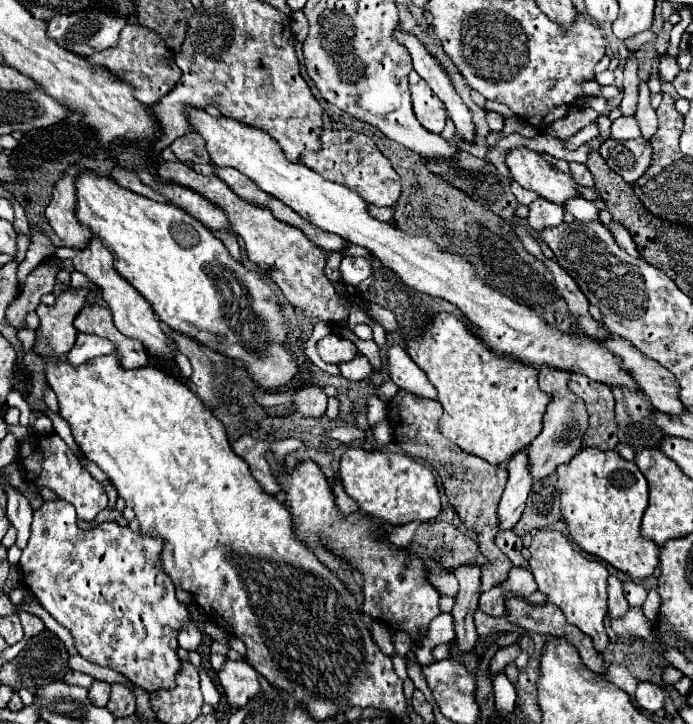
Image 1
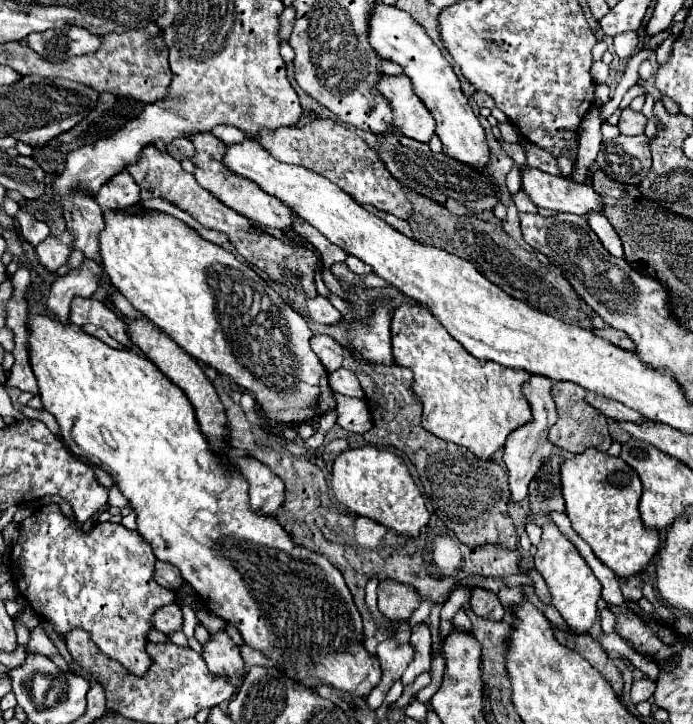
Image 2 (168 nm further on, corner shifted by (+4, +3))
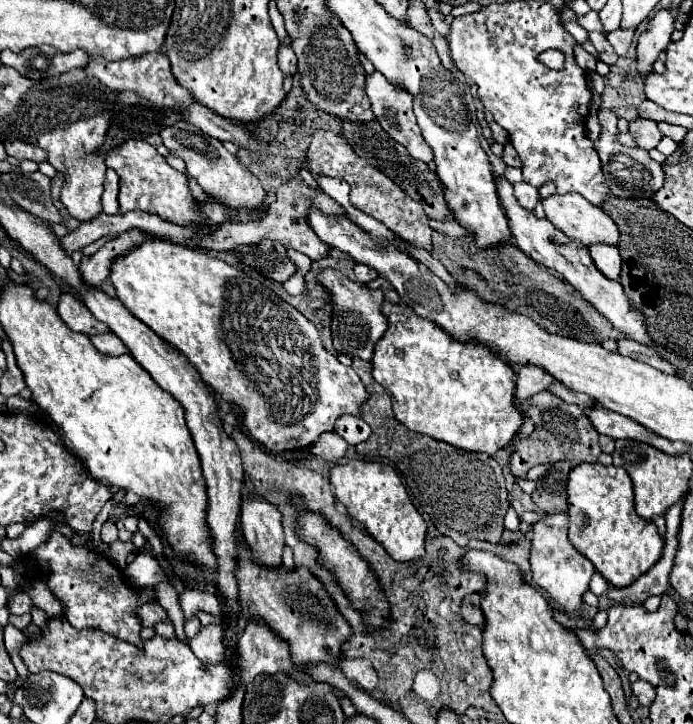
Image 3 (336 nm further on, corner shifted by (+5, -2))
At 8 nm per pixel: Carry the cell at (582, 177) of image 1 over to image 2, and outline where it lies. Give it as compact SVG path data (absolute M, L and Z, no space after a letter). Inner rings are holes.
M522 140L522 146L524 146L526 156L528 156L528 160L526 160L528 166L536 166L548 174L558 174L558 176L562 174L562 170L556 164L556 156L552 156L548 150L542 150L528 140Z

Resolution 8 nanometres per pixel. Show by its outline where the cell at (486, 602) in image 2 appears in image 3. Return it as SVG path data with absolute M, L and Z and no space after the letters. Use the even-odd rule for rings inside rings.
M471 593L467 595L463 601L461 601L461 617L471 623L471 625L477 625L477 627L483 627L485 621L483 621L483 611L481 611L481 595L479 593Z

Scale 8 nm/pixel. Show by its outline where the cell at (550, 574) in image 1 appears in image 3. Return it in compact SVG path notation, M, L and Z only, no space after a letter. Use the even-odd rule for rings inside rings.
M545 513L533 525L531 539L531 577L537 587L547 591L547 595L559 603L567 613L575 613L581 609L583 593L589 589L589 579L595 573L591 561L587 561L567 539L567 513Z

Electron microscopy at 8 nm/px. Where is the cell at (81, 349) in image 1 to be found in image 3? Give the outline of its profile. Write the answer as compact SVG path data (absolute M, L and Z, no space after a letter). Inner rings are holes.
M107 331L107 333L103 333L103 335L93 335L93 337L91 337L91 343L93 343L99 351L109 353L109 355L123 355L123 353L129 351L127 345L125 345L115 333L111 333L111 331Z

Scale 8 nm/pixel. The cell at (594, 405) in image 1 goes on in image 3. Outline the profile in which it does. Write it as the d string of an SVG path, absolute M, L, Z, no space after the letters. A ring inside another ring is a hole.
M541 391L539 395L533 395L531 399L519 403L515 401L517 411L521 415L525 413L533 423L535 431L529 435L529 439L515 443L513 457L509 457L509 471L517 479L525 479L527 471L541 463L557 463L557 461L571 461L575 465L579 463L595 463L601 447L599 447L599 433L587 419L581 407L563 403L559 397L555 397L551 391Z

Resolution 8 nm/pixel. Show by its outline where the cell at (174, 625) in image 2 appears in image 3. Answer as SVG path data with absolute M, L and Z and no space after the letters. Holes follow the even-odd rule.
M145 603L139 611L135 611L135 615L139 615L143 627L155 627L159 621L167 619L167 611L159 603Z

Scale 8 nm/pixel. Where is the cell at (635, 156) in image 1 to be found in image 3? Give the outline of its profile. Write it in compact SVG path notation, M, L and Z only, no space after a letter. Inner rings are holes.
M601 109L599 111L599 125L601 125L601 133L599 133L599 139L595 141L595 149L601 157L605 181L611 189L611 195L625 197L625 199L653 199L655 191L659 191L659 187L663 187L663 181L665 181L663 167L657 161L653 161L645 149L639 149L639 147L629 149L619 143L617 115L613 111Z

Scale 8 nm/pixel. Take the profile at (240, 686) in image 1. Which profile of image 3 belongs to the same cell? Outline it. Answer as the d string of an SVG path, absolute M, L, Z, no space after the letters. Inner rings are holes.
M207 625L207 627L201 627L201 631L193 639L189 639L189 647L203 663L215 665L227 659L221 637L223 637L221 625Z

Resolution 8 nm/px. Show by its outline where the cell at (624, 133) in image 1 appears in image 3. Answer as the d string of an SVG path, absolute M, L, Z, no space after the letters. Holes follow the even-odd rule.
M635 119L629 123L629 133L635 139L635 143L641 149L653 149L659 145L659 141L663 139L663 133L659 133L657 123L653 121L645 121L645 119Z

